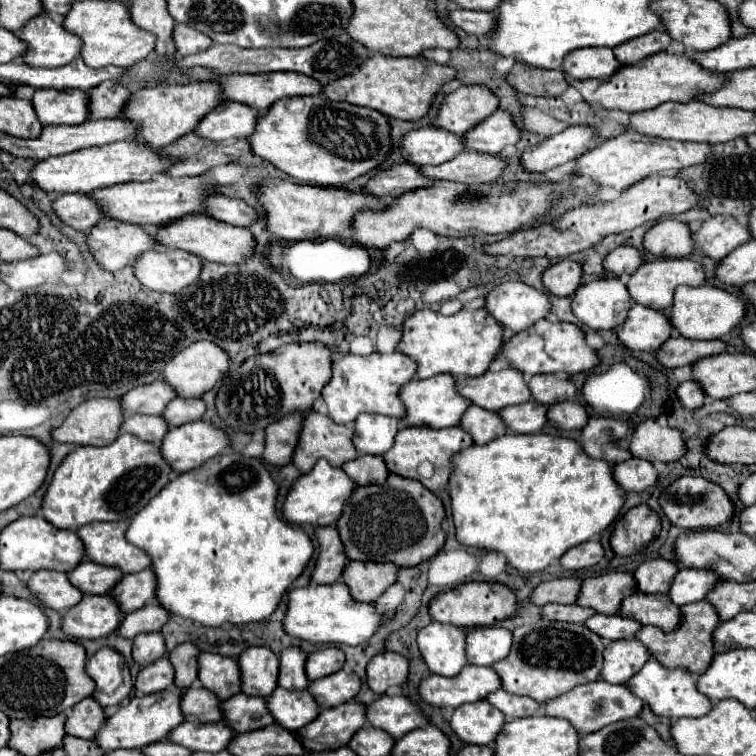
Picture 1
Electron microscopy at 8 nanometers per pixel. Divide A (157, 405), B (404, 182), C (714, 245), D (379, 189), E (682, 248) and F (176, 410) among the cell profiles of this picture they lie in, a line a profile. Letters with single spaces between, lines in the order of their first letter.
A
B D
C
E
F

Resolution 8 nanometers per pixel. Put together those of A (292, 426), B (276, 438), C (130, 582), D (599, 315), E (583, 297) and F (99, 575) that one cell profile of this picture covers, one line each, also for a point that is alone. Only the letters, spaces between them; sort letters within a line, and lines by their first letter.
A B
C
D E
F

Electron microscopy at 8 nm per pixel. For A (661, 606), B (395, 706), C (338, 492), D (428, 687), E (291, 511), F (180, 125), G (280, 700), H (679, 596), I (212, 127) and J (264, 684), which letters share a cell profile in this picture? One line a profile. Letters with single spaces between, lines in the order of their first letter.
A
B
C E
D
F
G
H
I
J

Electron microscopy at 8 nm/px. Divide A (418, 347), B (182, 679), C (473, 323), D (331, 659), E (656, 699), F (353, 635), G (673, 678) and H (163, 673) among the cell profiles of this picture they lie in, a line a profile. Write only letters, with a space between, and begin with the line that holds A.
A C
B
D
E G
F
H

